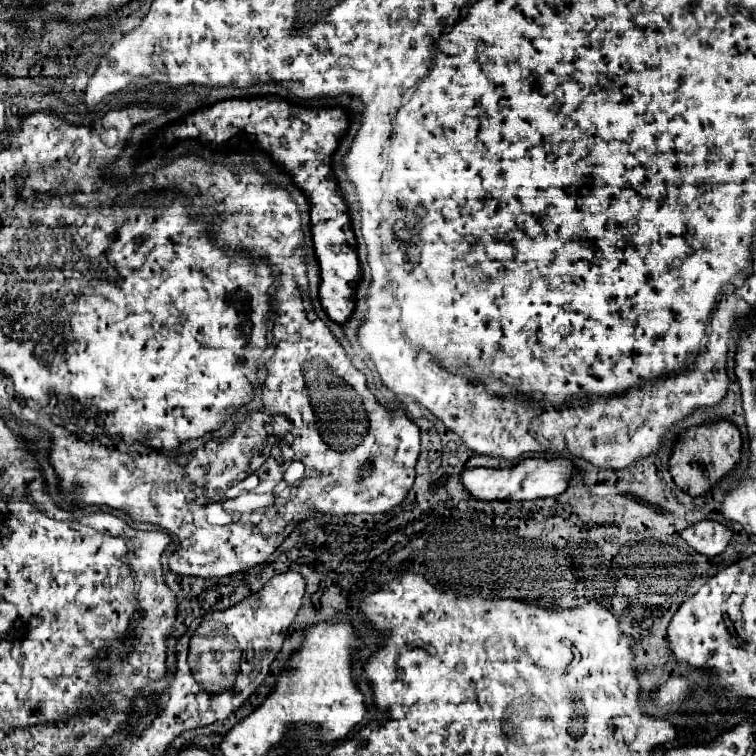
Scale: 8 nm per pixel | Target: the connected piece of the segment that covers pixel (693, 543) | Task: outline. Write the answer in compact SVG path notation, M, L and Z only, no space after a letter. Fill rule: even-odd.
M717 520L695 522L693 526L689 526L681 532L681 538L691 548L695 548L699 554L705 554L705 556L721 554L727 548L731 536L733 536L733 532L727 526L719 524Z

